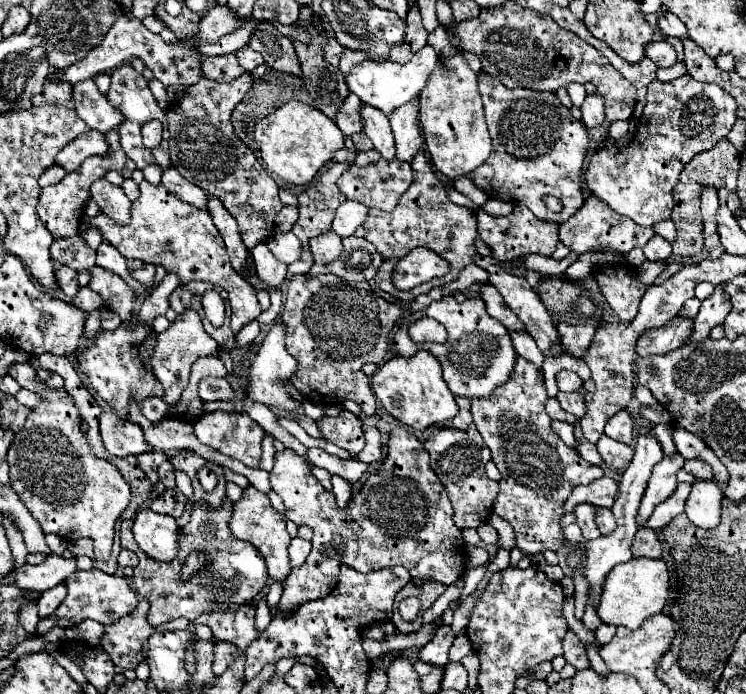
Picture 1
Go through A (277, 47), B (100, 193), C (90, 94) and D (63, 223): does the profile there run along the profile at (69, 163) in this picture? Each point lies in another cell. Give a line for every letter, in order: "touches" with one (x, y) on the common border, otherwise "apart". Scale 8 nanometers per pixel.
A: apart
B: apart
C: touches (98, 131)
D: touches (93, 155)

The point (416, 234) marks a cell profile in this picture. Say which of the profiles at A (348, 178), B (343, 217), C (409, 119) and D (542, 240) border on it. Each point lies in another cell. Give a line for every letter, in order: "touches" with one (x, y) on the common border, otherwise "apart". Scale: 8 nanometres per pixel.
A: touches (400, 196)
B: touches (367, 217)
C: touches (417, 154)
D: touches (476, 224)

